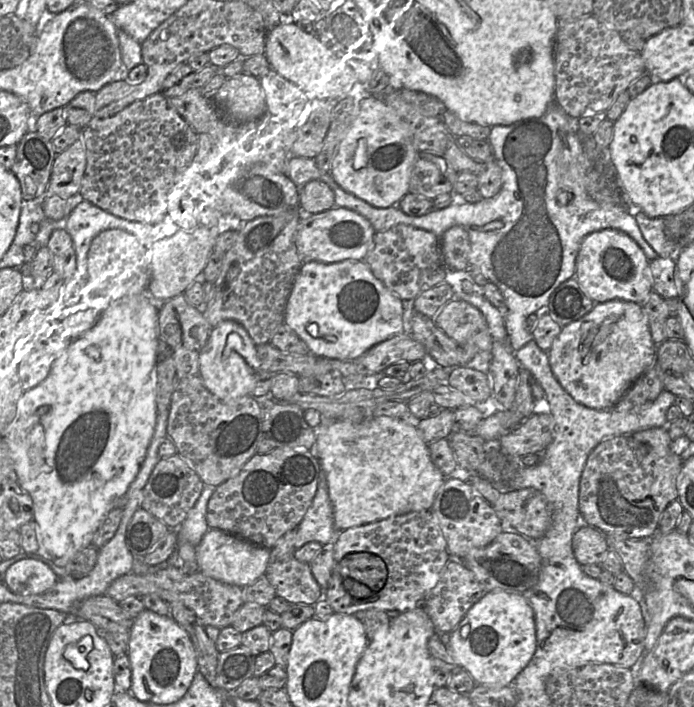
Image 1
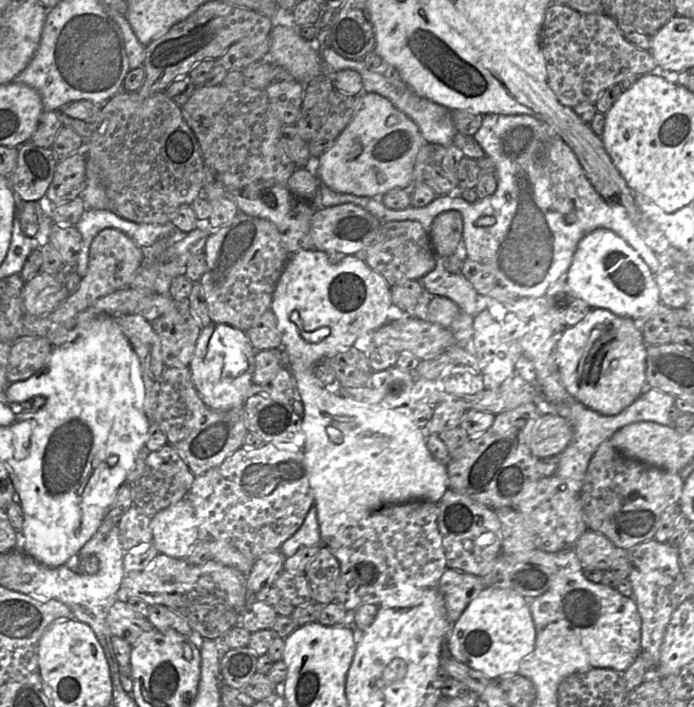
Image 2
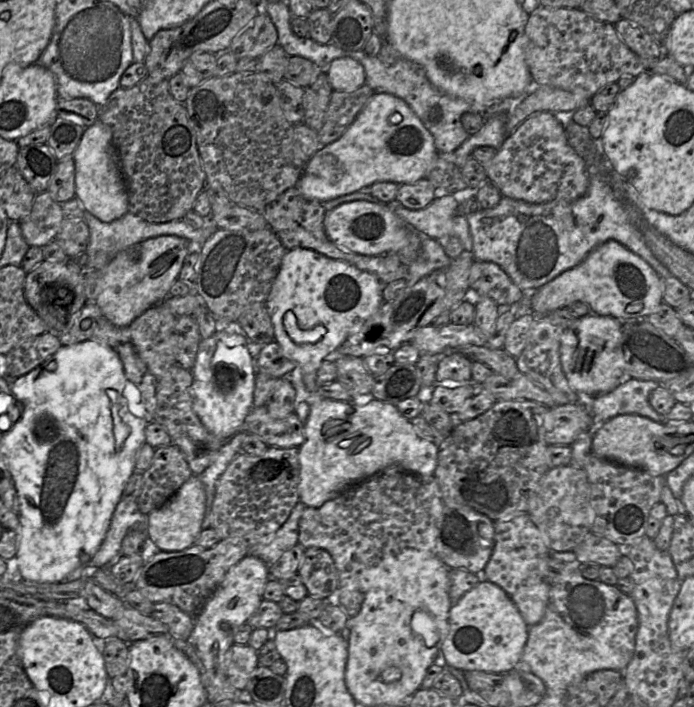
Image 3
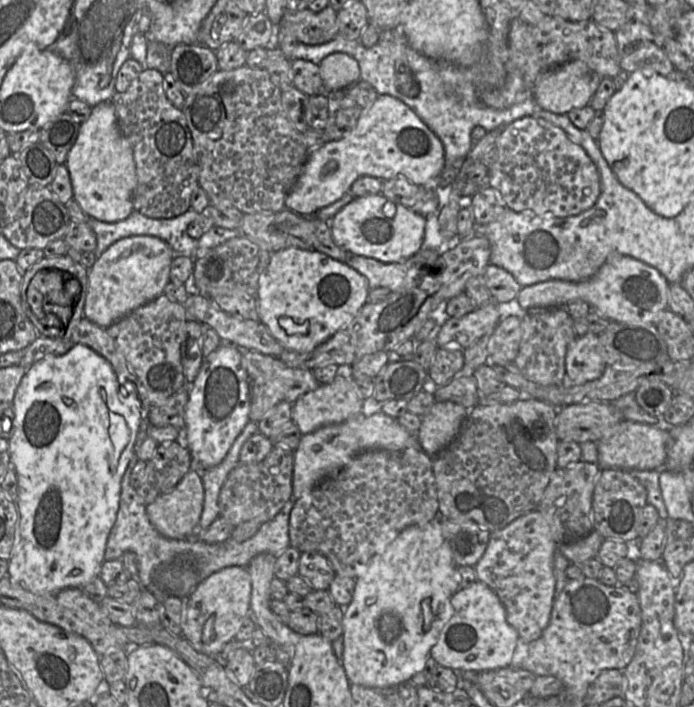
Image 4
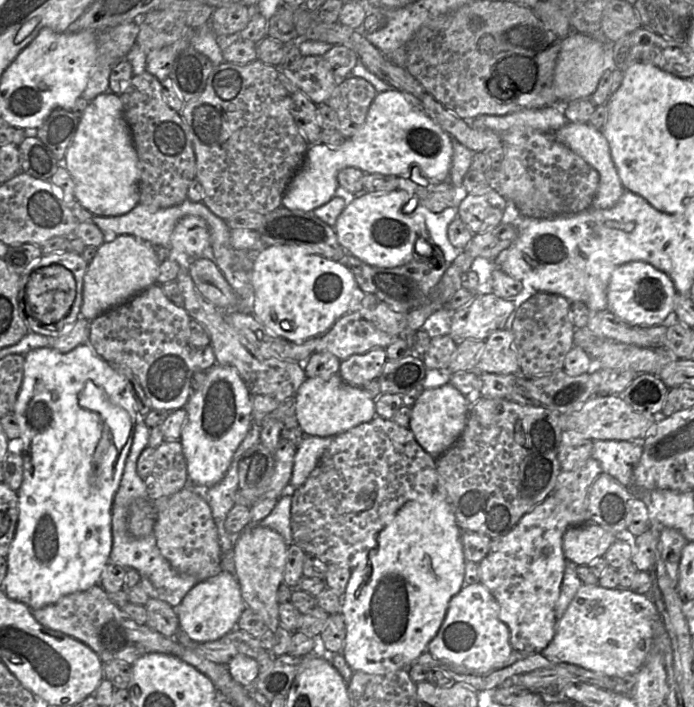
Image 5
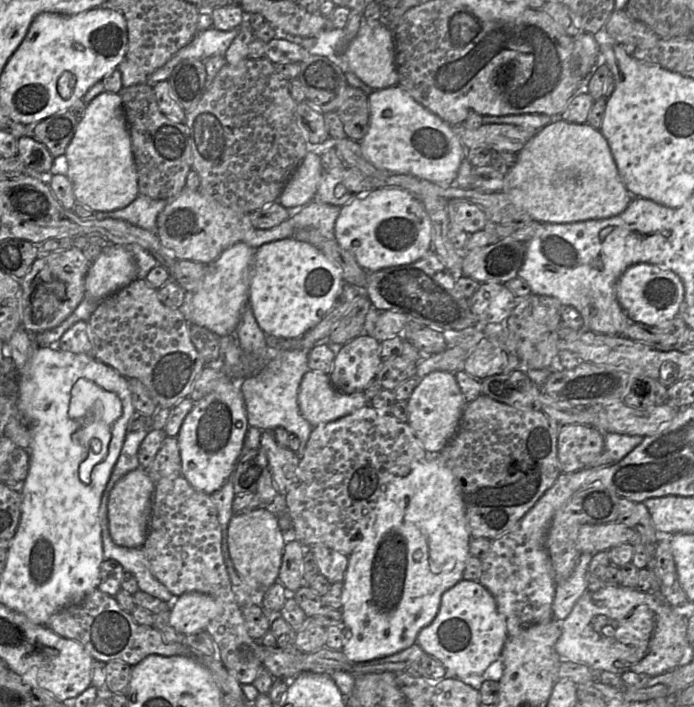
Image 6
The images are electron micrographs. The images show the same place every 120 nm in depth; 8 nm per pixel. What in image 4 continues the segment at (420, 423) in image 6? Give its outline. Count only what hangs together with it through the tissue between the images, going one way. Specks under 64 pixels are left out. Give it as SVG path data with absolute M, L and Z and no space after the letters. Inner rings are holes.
M435 402L421 417L416 435L421 449L430 457L446 449L457 437L468 410L454 402Z

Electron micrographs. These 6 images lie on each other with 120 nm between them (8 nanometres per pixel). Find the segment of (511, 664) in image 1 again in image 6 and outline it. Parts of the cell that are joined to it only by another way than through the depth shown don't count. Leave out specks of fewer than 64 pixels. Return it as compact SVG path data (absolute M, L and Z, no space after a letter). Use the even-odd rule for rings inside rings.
M459 580L442 594L437 615L430 624L419 631L416 643L424 652L443 664L447 676L462 679L470 675L483 675L484 671L493 662L501 659L507 638L505 617L498 610L496 601L490 591L479 581Z

